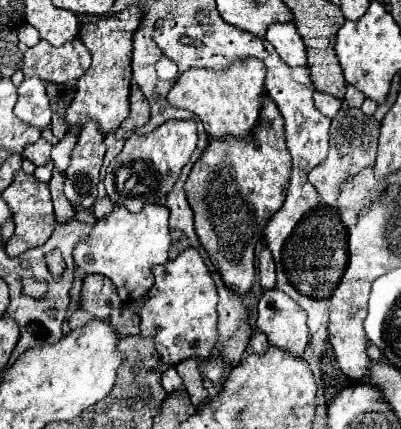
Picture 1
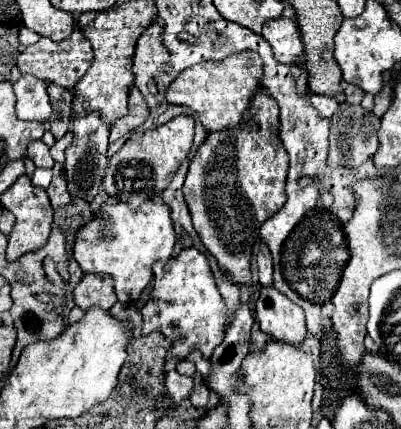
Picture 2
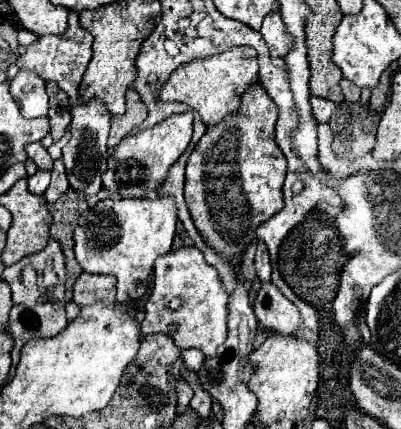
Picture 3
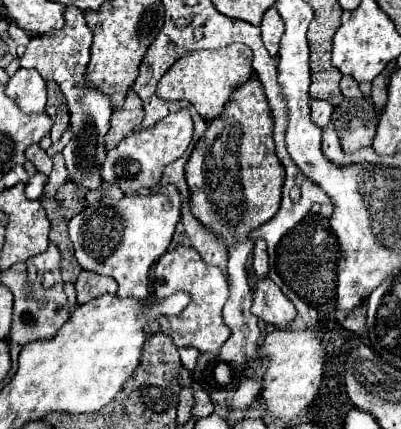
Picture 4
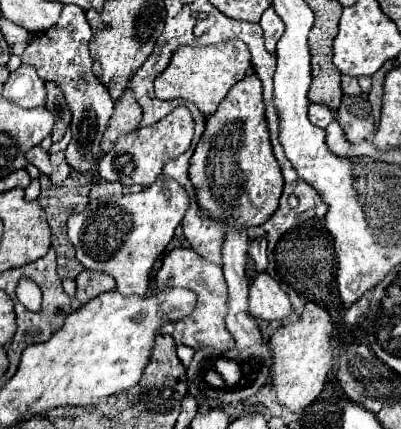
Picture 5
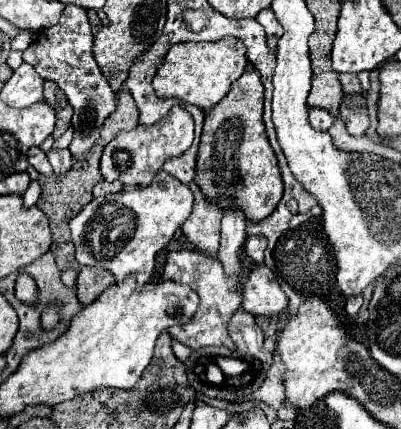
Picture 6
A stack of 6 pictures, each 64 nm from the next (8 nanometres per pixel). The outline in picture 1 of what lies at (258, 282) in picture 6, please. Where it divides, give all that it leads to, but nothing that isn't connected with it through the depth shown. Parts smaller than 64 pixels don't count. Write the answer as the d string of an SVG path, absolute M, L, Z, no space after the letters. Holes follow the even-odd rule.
M266 290L258 302L258 330L268 336L270 346L302 356L310 332L306 326L306 312L288 294L280 290Z

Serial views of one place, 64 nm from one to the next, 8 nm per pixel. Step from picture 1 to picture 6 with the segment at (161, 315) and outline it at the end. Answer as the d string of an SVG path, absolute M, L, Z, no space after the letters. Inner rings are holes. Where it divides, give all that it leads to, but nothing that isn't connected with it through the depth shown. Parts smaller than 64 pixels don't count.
M178 250L170 252L166 258L166 266L162 270L162 280L174 280L182 284L190 284L200 298L198 312L192 316L190 322L182 326L168 328L170 336L180 340L182 344L190 346L192 350L204 348L204 346L226 346L232 350L232 338L228 336L228 320L232 318L232 312L242 304L242 296L236 290L236 276L226 276L222 270L220 260L204 256L196 250Z

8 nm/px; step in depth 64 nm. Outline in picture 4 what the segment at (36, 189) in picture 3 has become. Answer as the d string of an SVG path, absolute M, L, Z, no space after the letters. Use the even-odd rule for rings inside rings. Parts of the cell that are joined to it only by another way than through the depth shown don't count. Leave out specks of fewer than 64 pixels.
M36 172L34 176L30 176L30 180L26 184L26 196L28 198L40 198L42 192L44 192L46 182L48 182L48 176L44 176L40 172Z

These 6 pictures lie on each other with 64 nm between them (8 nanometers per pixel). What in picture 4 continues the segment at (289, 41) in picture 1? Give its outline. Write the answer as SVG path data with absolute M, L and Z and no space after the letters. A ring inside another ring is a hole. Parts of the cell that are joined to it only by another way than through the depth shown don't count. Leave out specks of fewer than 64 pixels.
M270 8L264 14L260 28L262 28L262 38L264 38L266 50L270 52L270 56L276 56L278 48L280 48L280 38L284 34L284 24L282 24L282 18L280 18L276 8Z

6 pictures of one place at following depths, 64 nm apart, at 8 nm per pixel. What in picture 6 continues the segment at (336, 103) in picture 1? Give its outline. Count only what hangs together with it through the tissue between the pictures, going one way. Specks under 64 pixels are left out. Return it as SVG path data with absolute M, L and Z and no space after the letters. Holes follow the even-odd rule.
M310 108L310 124L316 128L316 130L328 130L332 126L334 118L328 110L324 108Z

